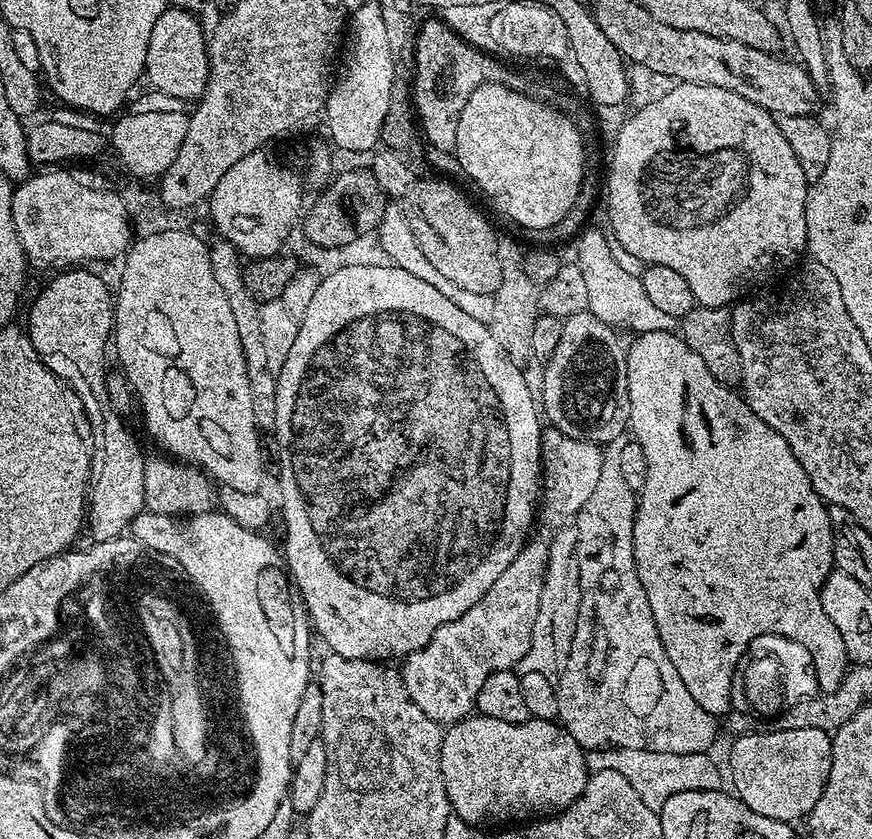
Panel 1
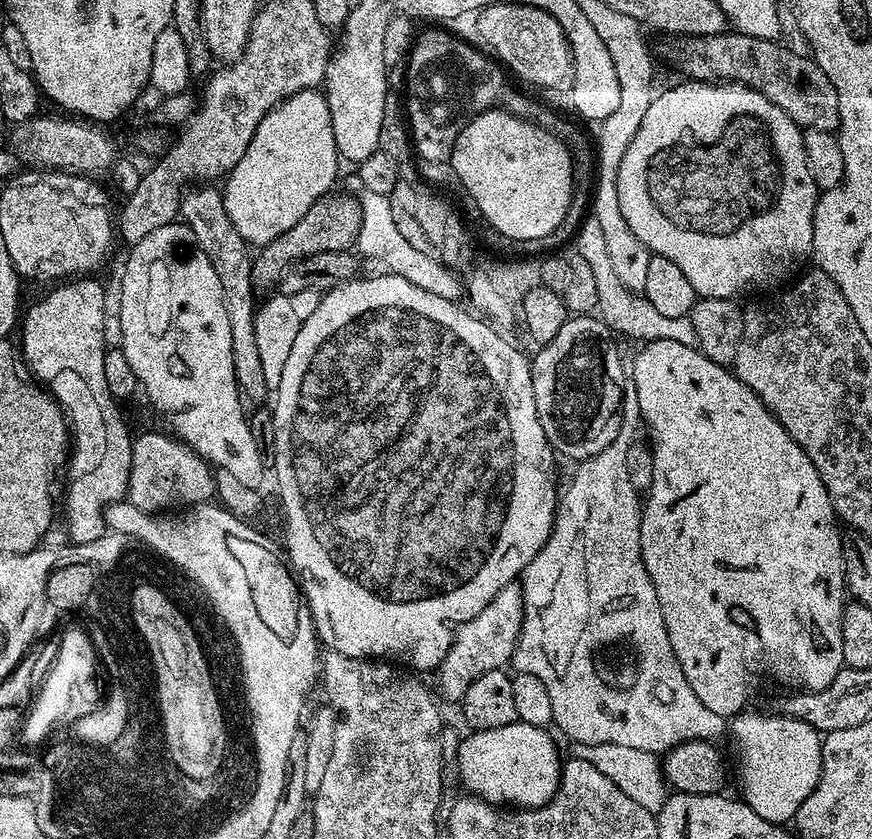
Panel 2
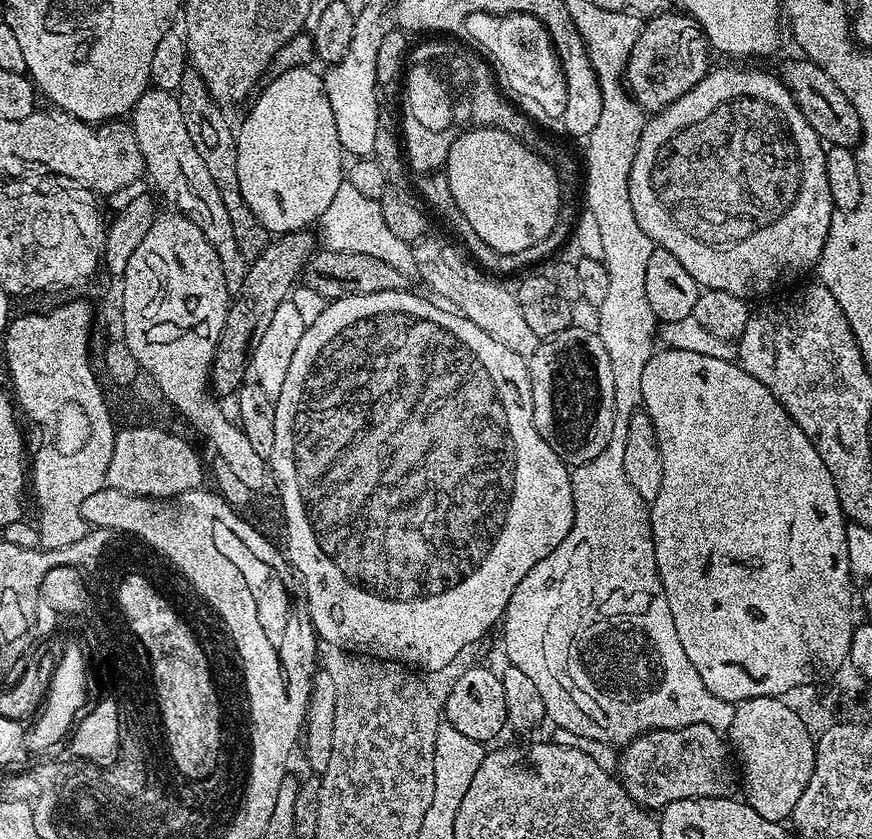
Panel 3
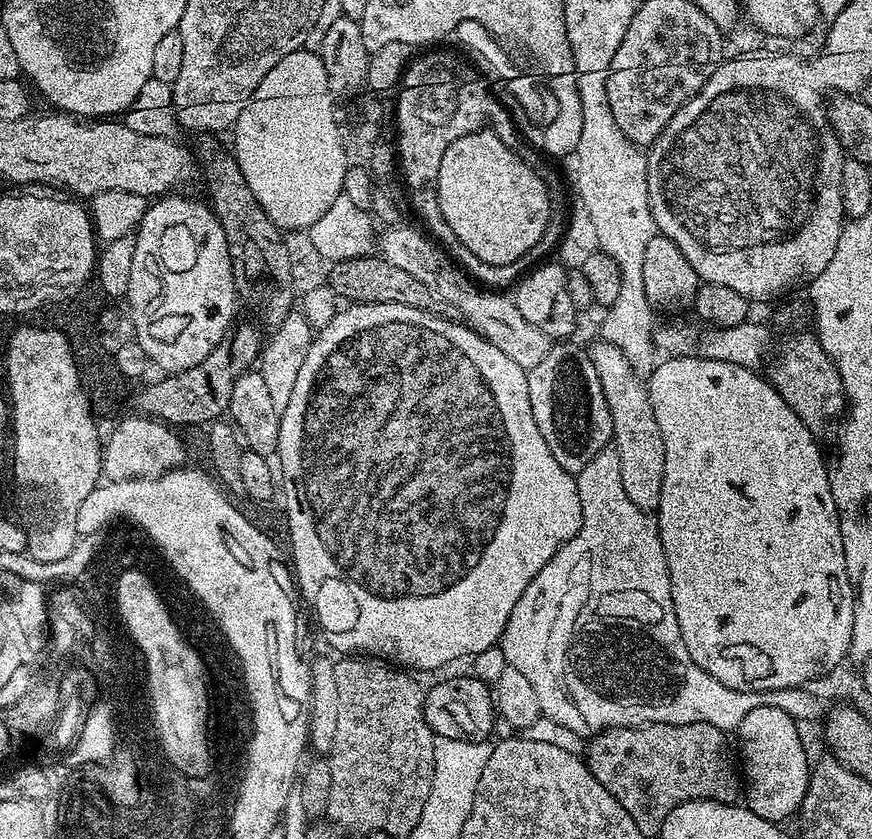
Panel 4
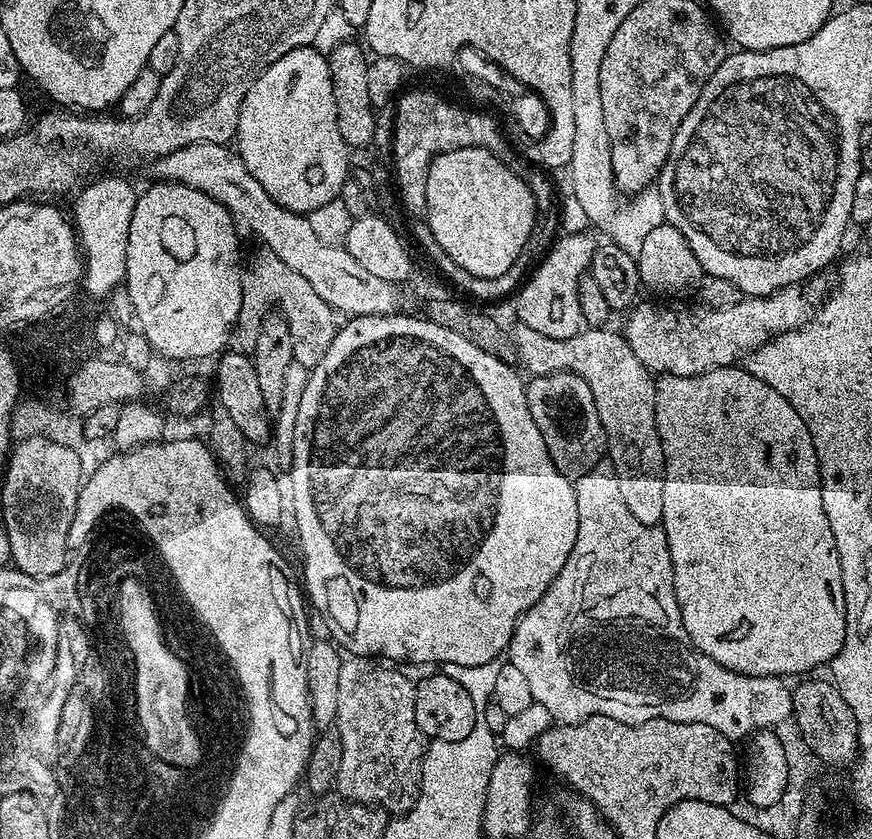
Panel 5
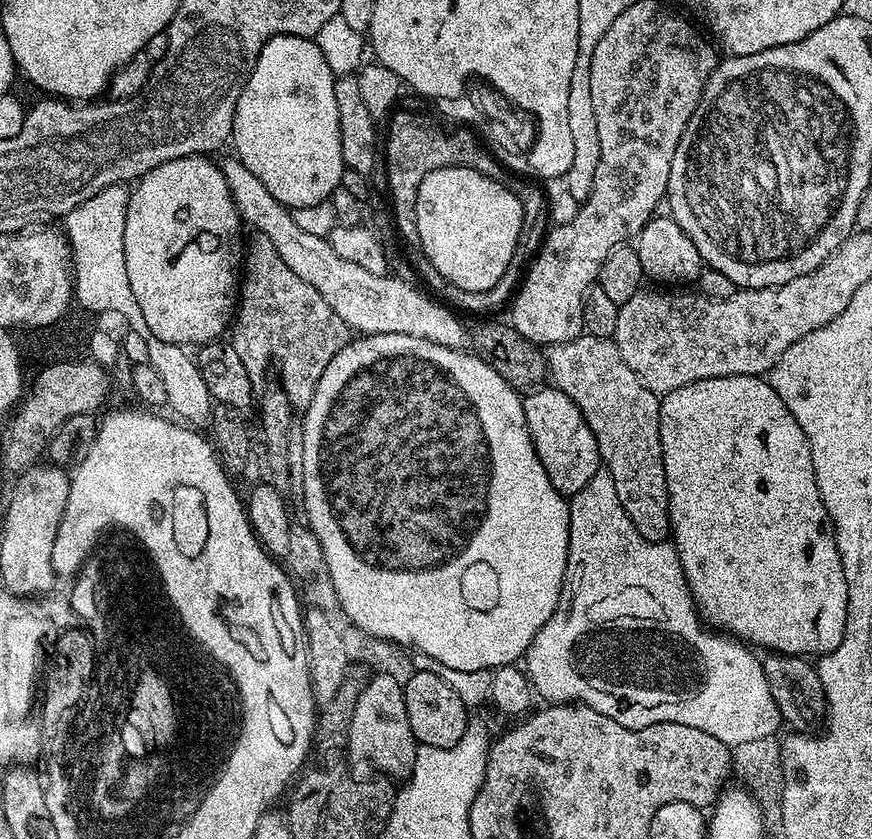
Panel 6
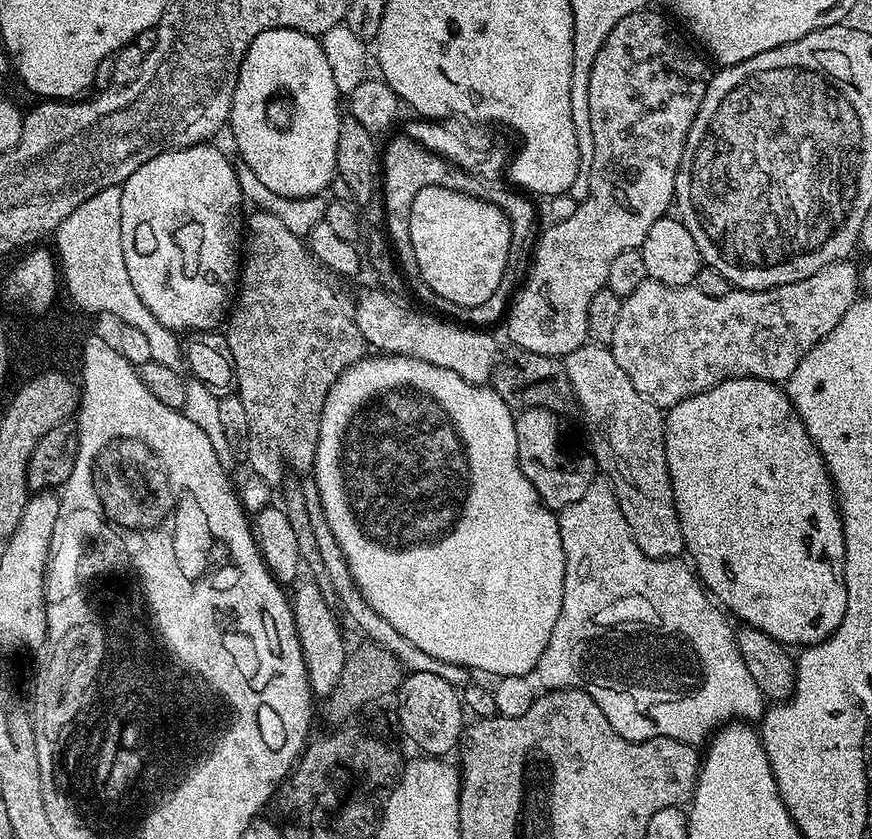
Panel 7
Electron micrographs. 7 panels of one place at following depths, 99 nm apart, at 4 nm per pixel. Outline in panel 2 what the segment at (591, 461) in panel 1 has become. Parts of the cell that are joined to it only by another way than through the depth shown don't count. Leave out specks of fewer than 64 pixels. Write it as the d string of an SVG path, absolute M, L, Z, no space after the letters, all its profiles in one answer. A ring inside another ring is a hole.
M513 582L498 590L494 598L490 598L490 606L486 606L482 614L455 629L450 650L435 673L436 684L441 692L439 695L444 695L448 700L463 701L466 690L470 682L474 682L474 678L482 678L482 674L490 670L503 669L516 653L516 643L523 621L524 590L519 583Z

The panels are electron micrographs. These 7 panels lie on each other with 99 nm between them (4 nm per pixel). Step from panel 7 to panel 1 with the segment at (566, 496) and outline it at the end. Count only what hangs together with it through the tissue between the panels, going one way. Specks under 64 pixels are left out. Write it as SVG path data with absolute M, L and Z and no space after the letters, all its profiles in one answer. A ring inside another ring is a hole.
M589 311L564 320L562 339L558 341L554 354L543 365L544 389L538 392L543 415L549 425L567 432L569 436L583 436L585 440L601 446L611 445L625 435L623 432L629 427L630 390L626 382L626 348L623 343L620 345L616 336L619 336L617 329L594 318Z

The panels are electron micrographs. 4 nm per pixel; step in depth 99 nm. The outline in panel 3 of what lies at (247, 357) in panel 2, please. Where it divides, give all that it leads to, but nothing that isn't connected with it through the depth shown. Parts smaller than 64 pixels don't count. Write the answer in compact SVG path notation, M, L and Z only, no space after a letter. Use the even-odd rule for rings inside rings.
M155 86L149 87L148 91L142 94L142 98L138 98L136 107L130 113L130 127L138 142L138 150L142 150L147 179L152 179L153 186L160 188L168 206L179 212L181 216L190 218L196 226L196 231L206 234L206 242L214 246L218 254L218 262L222 262L222 278L226 278L229 293L239 293L248 273L249 261L242 254L242 250L238 250L238 238L234 238L234 225L230 223L230 213L222 203L222 197L218 195L218 186L214 186L214 178L210 178L210 173L206 170L202 157L198 155L198 150L190 139L190 133L186 130L186 118L182 118L179 99L166 90Z

